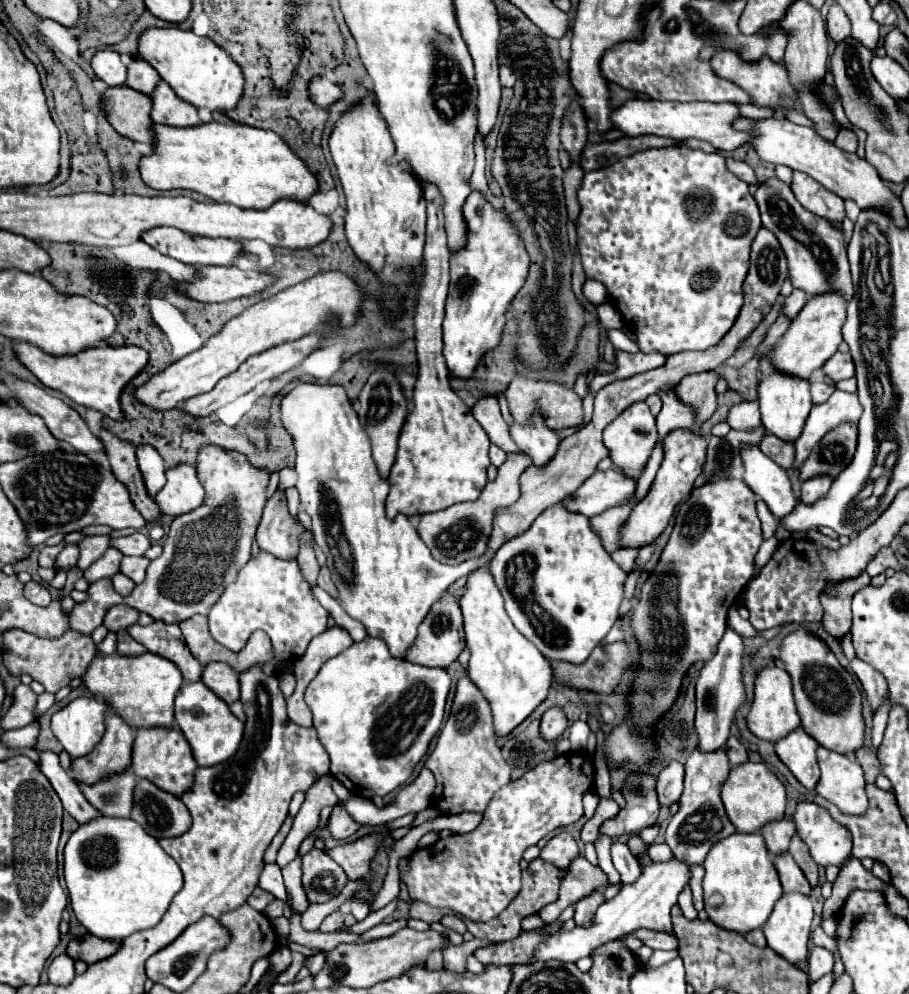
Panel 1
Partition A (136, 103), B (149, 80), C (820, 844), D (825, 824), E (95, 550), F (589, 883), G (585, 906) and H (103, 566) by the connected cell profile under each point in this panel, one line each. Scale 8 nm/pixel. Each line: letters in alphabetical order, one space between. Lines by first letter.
A
B
C D
E
F
G
H

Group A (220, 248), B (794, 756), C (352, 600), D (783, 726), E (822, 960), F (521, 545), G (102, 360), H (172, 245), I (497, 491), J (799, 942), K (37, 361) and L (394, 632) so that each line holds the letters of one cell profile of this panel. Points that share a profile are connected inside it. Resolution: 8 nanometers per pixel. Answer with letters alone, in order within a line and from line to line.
A H
B
C L
D
E
F
G K
I
J

